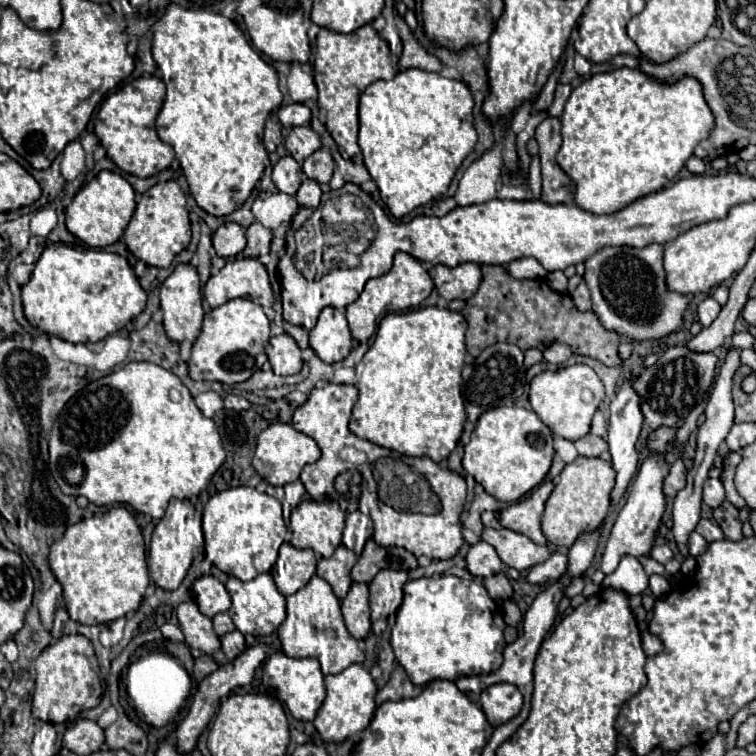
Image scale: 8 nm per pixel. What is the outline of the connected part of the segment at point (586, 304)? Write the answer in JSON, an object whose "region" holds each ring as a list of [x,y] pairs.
{"region":[[[580,282],[578,288],[576,288],[570,296],[572,296],[572,300],[574,300],[574,304],[576,304],[578,310],[590,310],[590,308],[592,308],[590,292],[588,292],[588,286],[586,286],[584,282]]]}

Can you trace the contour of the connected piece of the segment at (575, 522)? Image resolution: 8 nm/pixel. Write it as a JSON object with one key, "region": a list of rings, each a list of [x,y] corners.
{"region":[[[578,456],[574,462],[566,464],[560,474],[560,482],[552,490],[546,502],[546,510],[542,514],[542,532],[548,542],[558,548],[570,548],[582,534],[590,534],[600,528],[610,508],[610,492],[614,488],[614,478],[614,468],[600,458]]]}

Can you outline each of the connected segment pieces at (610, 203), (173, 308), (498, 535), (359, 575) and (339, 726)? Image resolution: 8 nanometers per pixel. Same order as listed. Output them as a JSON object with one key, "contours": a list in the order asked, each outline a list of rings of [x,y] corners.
{"contours":[[[[618,68],[594,74],[576,86],[560,116],[562,146],[556,162],[574,184],[574,202],[578,208],[602,216],[614,214],[634,200],[654,194],[676,178],[680,168],[692,156],[696,144],[708,138],[714,116],[704,100],[702,86],[694,78],[682,78],[676,84],[660,84],[640,70]]],[[[178,264],[174,272],[164,280],[160,286],[160,304],[164,312],[164,330],[166,336],[176,342],[194,342],[200,334],[202,322],[204,322],[204,308],[202,308],[202,292],[200,292],[200,280],[198,272],[190,264]]],[[[484,528],[482,540],[494,546],[500,560],[506,566],[512,566],[516,570],[528,570],[550,556],[548,546],[538,546],[524,534],[518,534],[508,528],[500,528],[500,530]]],[[[368,540],[364,546],[362,556],[358,558],[356,566],[352,568],[352,580],[368,584],[380,570],[390,568],[390,570],[414,570],[416,558],[406,552],[404,548],[382,548],[374,540]]],[[[352,664],[340,674],[326,676],[326,700],[314,720],[320,738],[324,742],[344,742],[366,730],[376,712],[374,696],[376,696],[376,684],[370,672],[364,670],[360,664]]]]}

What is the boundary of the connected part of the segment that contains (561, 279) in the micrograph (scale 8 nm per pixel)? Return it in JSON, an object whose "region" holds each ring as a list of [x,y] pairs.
{"region":[[[556,270],[556,272],[550,272],[550,274],[546,276],[546,280],[548,280],[548,284],[550,284],[550,286],[552,286],[556,292],[568,294],[568,290],[566,290],[568,278],[564,276],[564,272],[560,272],[560,270]]]}

